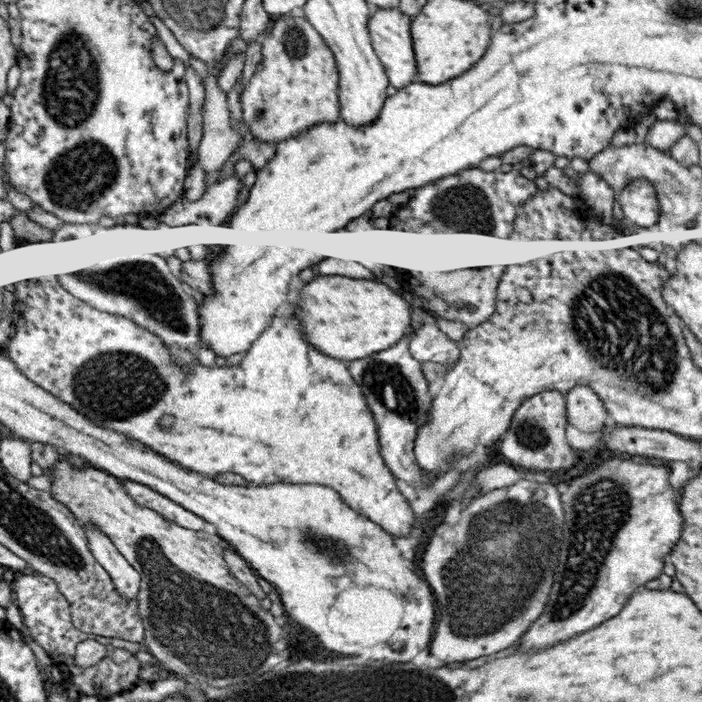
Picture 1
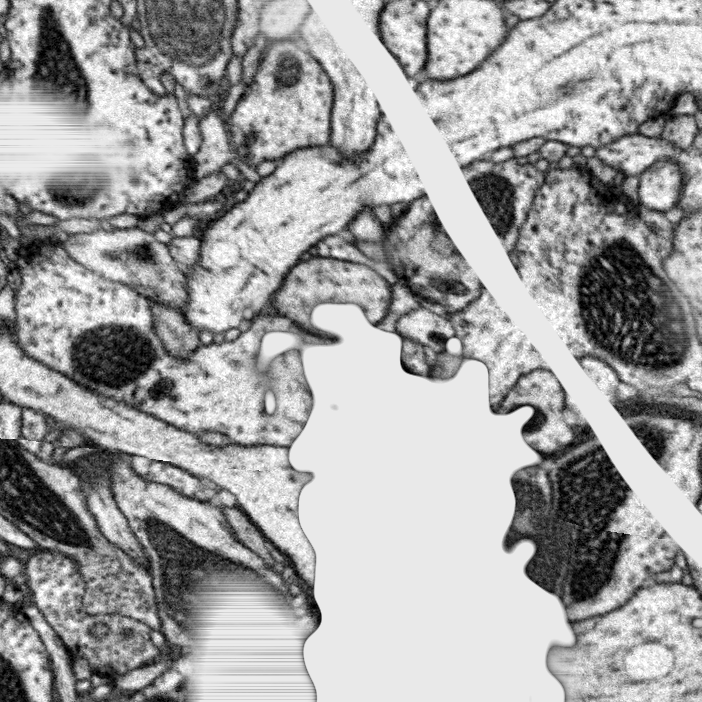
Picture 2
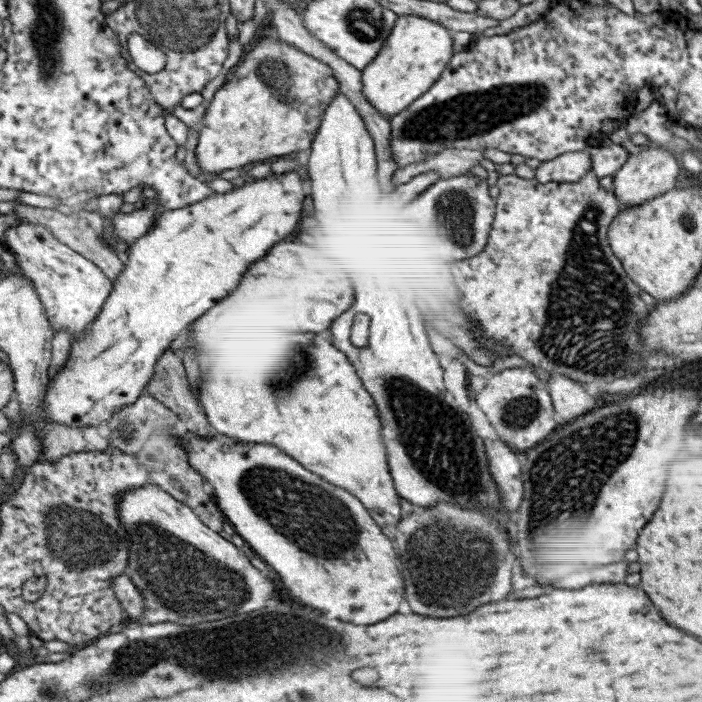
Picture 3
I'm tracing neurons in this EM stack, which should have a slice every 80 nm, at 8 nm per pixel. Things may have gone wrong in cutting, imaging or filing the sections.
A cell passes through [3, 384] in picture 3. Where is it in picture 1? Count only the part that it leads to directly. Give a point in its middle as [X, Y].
[16, 455]

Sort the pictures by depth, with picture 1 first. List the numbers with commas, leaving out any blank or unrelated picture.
1, 2, 3

